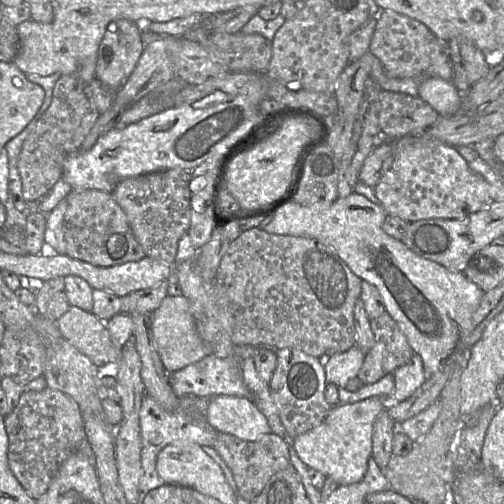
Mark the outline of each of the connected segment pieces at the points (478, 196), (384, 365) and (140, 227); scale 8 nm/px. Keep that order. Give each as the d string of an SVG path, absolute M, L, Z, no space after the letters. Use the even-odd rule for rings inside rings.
M408 135L391 144L393 162L374 187L388 215L408 223L425 219L464 219L493 202L488 183L469 168L455 147L421 135Z
M384 312L370 321L375 342L365 353L357 378L364 384L377 382L407 364L414 355L406 336L393 318Z
M172 168L127 178L112 192L146 256L172 267L176 264L179 240L190 227L191 179L190 171Z

